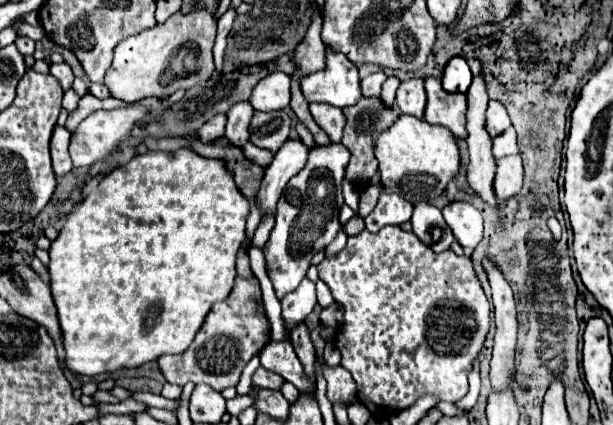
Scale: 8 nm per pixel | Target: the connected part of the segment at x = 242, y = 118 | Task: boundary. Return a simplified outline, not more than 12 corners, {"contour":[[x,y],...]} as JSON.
{"contour":[[250,101],[228,113],[226,137],[234,145],[250,141],[254,107]]}

